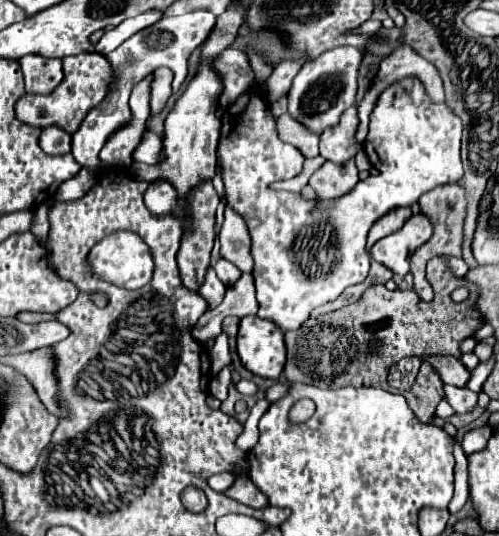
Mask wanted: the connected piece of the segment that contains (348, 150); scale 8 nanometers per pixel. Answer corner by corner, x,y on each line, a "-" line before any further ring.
348,108
342,116
340,122
332,128
326,128
320,136
320,154
336,164
344,164
350,160
350,156
356,156
356,152
362,150
360,144
354,140
354,128
358,126
358,116
356,108

